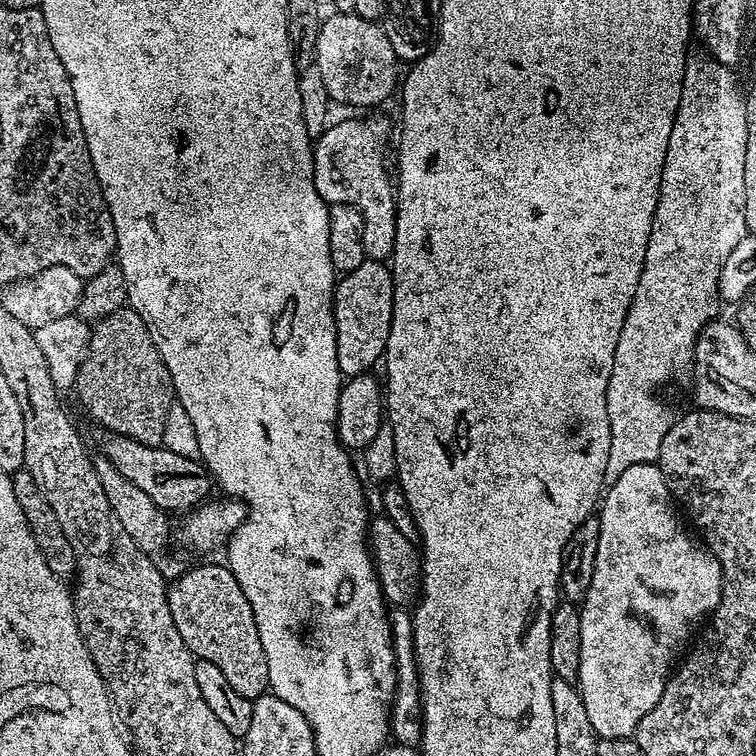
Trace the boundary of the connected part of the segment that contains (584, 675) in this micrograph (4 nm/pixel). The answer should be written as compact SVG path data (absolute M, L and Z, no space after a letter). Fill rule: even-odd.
M659 463L630 466L630 470L623 472L622 478L618 478L603 493L602 503L598 508L598 519L600 533L598 534L598 554L594 558L594 579L590 581L590 590L586 592L583 604L579 605L580 621L582 622L582 666L580 667L578 687L582 702L586 706L586 715L590 718L590 726L594 726L597 737L602 740L622 740L635 733L638 722L642 722L642 718L646 718L646 714L650 714L650 710L654 710L658 698L662 698L662 690L668 684L669 675L673 671L678 657L685 651L684 643L691 638L692 631L696 627L699 629L709 619L710 614L716 611L724 579L720 563L712 557L711 552L703 543L698 542L697 537L689 531L685 521L678 515L677 505L666 486Z

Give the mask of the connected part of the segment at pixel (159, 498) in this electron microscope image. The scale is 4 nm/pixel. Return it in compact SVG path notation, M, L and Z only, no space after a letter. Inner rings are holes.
M108 434L105 437L102 455L114 462L114 467L118 469L118 474L122 474L122 478L134 482L134 486L141 488L166 513L187 513L213 495L214 481L199 459L182 458L182 454L174 454L174 450L169 448L146 446L125 436Z

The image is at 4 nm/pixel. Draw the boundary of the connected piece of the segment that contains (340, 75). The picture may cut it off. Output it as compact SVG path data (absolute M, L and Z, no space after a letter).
M336 12L325 19L320 26L314 49L314 66L322 74L322 82L326 85L326 94L337 105L349 104L352 110L372 110L375 104L383 105L392 92L397 91L396 67L398 61L394 54L394 46L390 46L390 38L384 33L377 21L367 20L350 12Z

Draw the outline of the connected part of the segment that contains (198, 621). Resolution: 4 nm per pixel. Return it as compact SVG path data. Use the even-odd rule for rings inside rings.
M223 563L204 564L201 568L189 567L168 584L168 605L174 626L178 626L178 634L182 634L182 642L186 642L193 657L214 662L214 666L222 670L222 675L230 681L234 690L238 690L238 694L242 694L242 698L257 700L269 691L266 650L262 650L262 638L258 638L258 622L254 620L250 602L246 602L246 594L242 594L242 586L238 586L238 578L234 578L228 567Z

